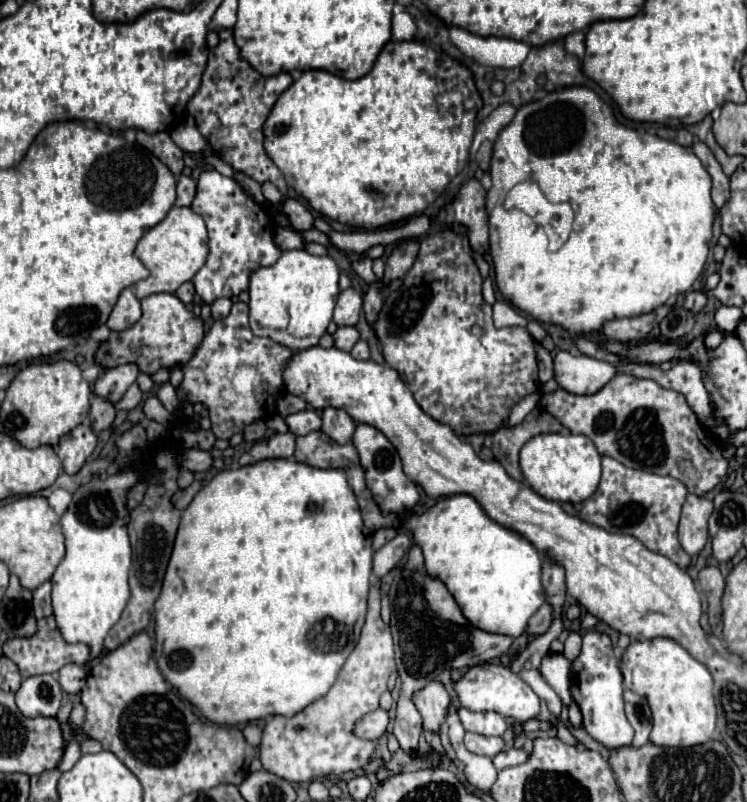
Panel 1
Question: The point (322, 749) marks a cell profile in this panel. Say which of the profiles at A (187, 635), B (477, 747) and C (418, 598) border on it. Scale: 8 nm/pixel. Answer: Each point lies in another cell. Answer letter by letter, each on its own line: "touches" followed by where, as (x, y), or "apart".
A: touches (339, 670)
B: apart
C: touches (393, 646)

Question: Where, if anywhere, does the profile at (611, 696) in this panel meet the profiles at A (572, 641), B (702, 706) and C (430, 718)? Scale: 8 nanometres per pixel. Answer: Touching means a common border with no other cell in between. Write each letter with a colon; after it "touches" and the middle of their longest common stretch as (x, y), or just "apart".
A: touches (579, 650)
B: touches (621, 671)
C: apart

